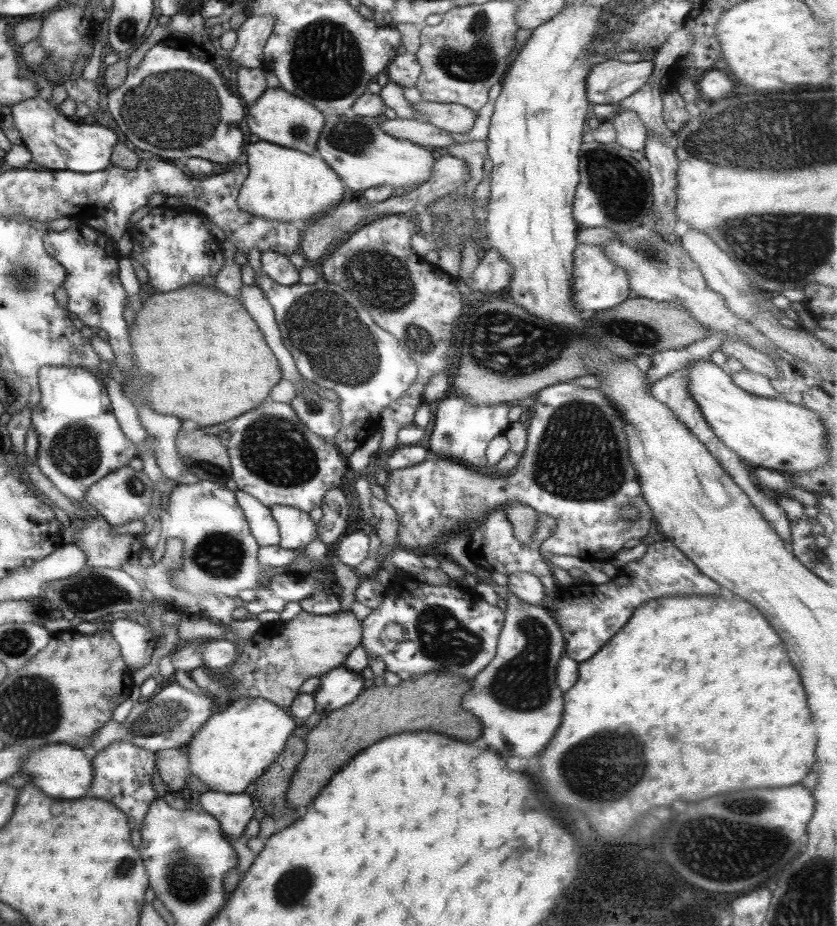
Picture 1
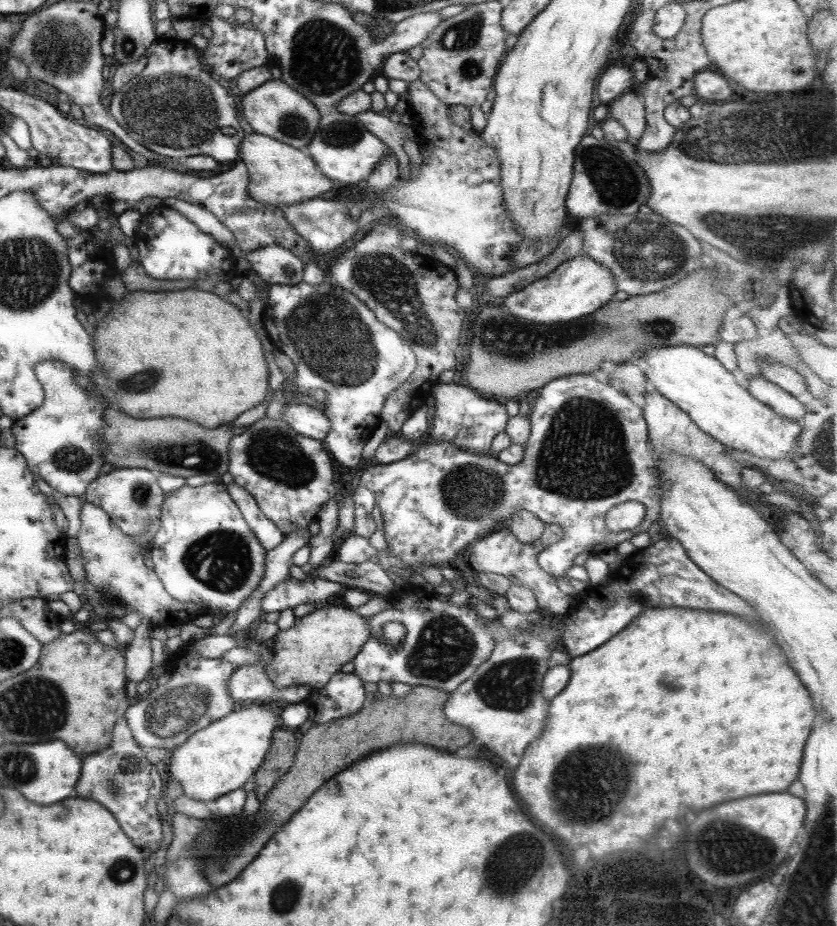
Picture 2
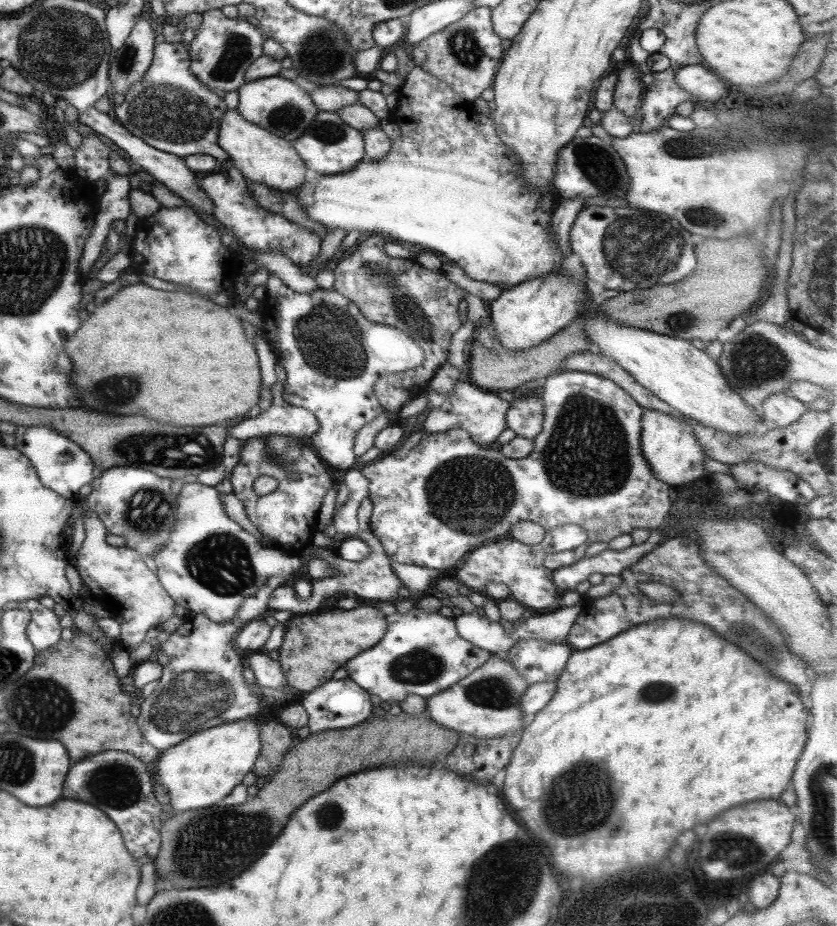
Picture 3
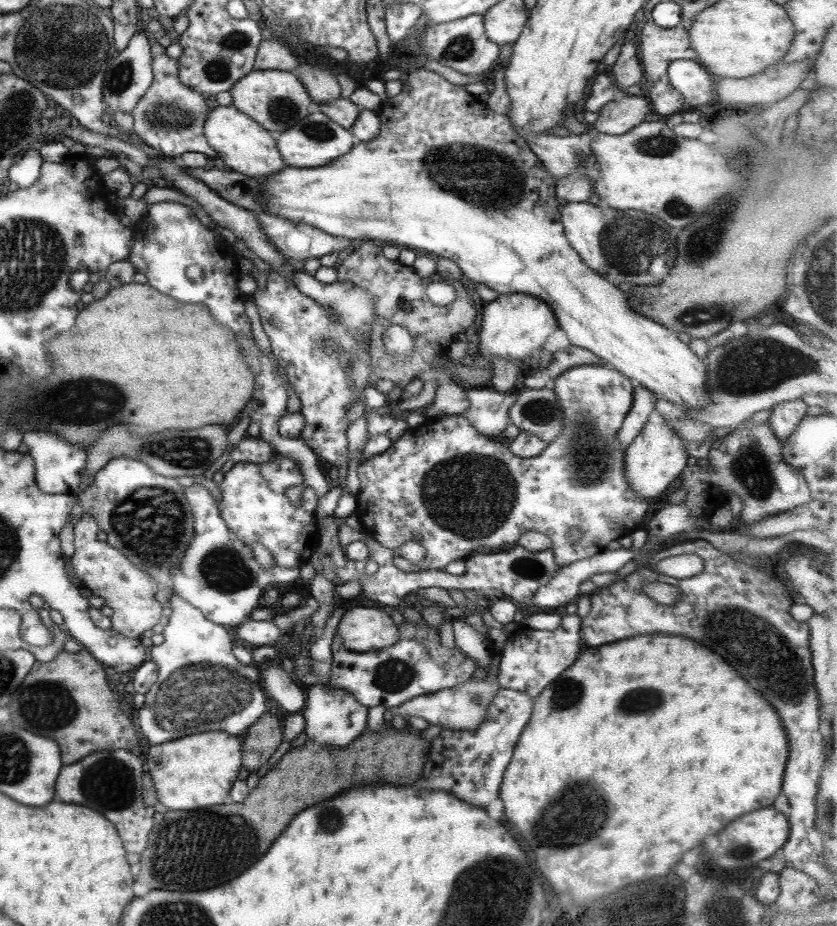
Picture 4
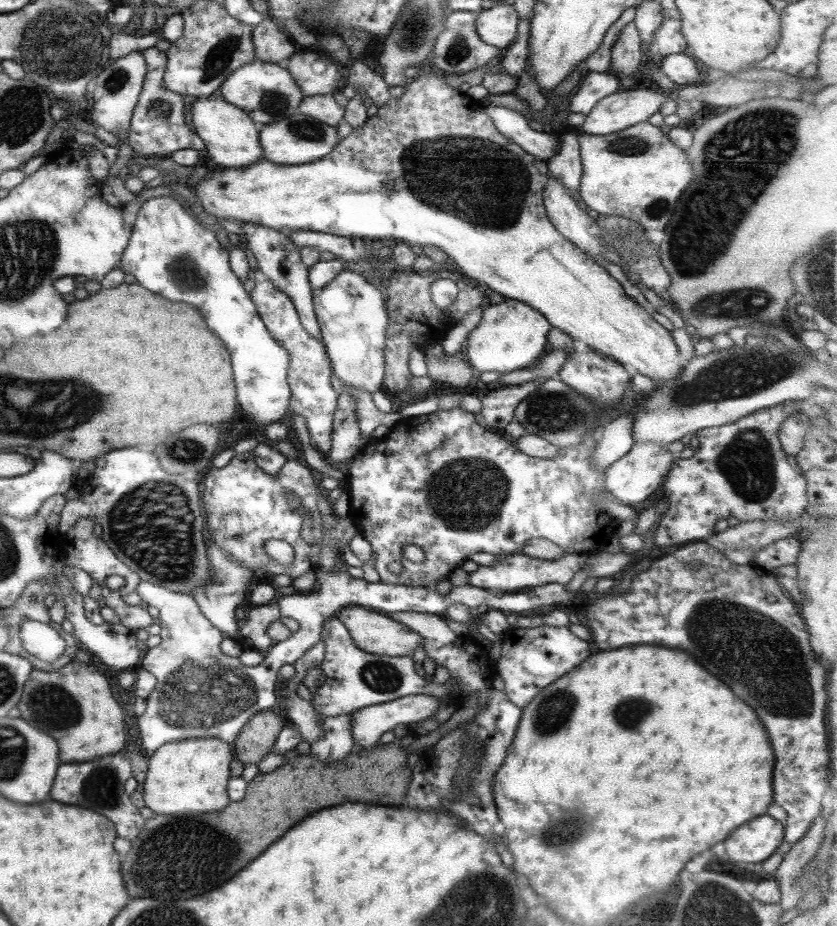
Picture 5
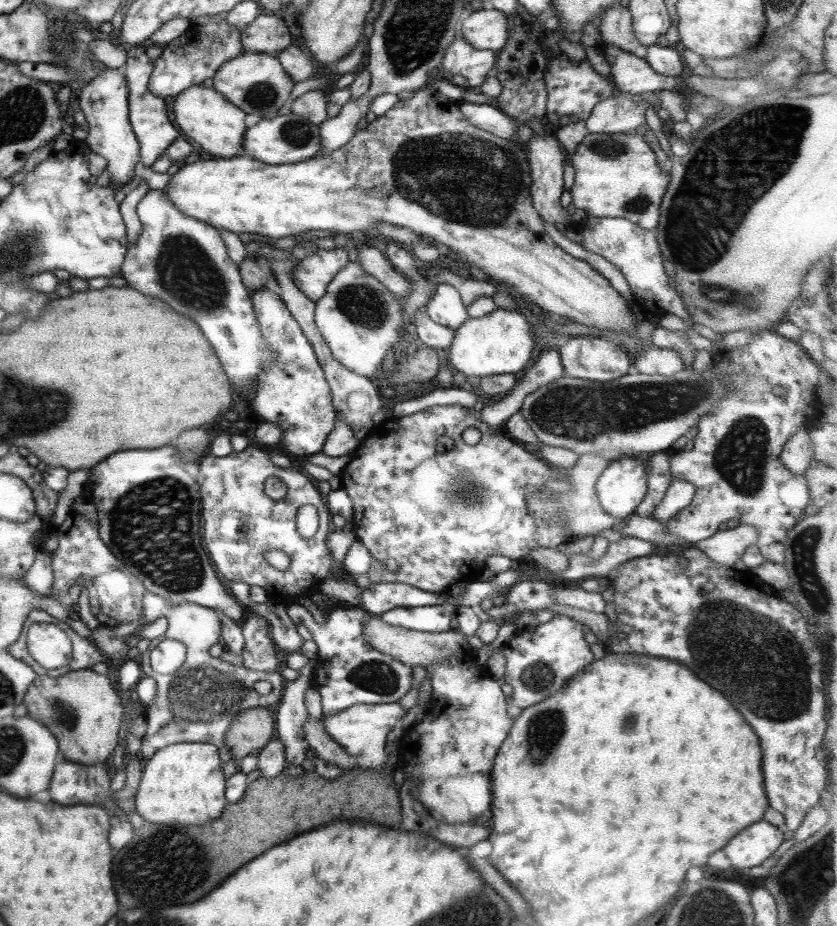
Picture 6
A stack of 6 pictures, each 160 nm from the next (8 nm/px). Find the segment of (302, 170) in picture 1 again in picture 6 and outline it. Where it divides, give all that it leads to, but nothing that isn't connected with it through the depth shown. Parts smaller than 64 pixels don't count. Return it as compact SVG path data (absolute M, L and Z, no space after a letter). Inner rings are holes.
M202 85L187 87L174 96L171 110L181 134L199 144L203 151L217 158L231 158L241 154L241 140L247 130L243 122L246 114L225 100L215 89Z

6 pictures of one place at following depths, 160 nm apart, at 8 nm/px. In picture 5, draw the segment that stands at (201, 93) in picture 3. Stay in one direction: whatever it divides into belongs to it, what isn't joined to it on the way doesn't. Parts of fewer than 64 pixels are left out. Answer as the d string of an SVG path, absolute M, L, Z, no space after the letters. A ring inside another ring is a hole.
M155 47L145 48L140 53L145 61L145 74L129 122L129 133L126 138L129 147L143 159L167 158L171 152L177 150L204 150L203 142L185 124L183 95L171 92L162 83L166 54Z

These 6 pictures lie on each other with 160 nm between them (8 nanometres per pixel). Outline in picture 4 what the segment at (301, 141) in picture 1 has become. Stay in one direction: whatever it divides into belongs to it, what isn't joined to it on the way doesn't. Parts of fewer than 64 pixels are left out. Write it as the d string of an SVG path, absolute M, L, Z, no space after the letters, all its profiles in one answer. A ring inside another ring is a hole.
M251 69L236 80L228 92L232 106L268 131L274 140L281 132L285 132L287 128L297 124L299 119L307 116L313 106L307 91L292 71Z

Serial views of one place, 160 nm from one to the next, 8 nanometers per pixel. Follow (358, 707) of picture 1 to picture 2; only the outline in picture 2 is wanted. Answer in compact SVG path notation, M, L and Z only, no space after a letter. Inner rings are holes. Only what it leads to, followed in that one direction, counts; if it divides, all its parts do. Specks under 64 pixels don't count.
M413 686L405 697L381 695L381 699L374 699L371 703L363 705L361 709L349 716L309 727L302 734L301 742L298 743L297 751L293 755L292 764L288 771L268 790L255 814L244 817L243 812L241 812L228 817L218 815L215 822L213 820L203 820L205 830L201 830L201 834L195 836L195 840L186 845L200 856L201 874L211 884L211 888L228 884L229 880L233 880L253 860L253 856L257 856L260 848L265 846L272 834L280 829L292 817L292 814L295 814L295 811L302 806L309 796L332 776L349 768L354 761L367 757L371 752L381 751L395 745L415 743L431 746L436 750L455 752L455 750L463 748L465 744L471 743L473 740L472 734L467 728L449 722L444 717L442 706L447 695L447 692L443 692L438 688Z

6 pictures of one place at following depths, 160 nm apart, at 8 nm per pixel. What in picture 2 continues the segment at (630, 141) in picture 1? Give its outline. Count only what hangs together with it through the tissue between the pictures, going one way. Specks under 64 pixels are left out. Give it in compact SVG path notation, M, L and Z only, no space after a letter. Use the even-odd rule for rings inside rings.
M624 90L607 107L607 117L617 120L623 126L628 140L639 140L645 130L644 103L635 90Z

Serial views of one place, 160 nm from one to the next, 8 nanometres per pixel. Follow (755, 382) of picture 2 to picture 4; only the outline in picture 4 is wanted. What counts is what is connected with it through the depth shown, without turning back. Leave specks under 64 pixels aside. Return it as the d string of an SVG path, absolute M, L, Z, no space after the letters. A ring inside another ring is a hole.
M795 399L775 405L770 412L767 421L773 434L781 441L793 432L801 419L805 418L810 411L801 399Z

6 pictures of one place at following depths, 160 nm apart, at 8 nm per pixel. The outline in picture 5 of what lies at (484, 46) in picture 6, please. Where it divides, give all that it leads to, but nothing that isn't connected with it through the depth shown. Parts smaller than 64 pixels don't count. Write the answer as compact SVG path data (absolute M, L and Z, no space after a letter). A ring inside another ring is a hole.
M498 4L478 13L474 29L481 42L503 51L514 42L518 23L511 4Z

